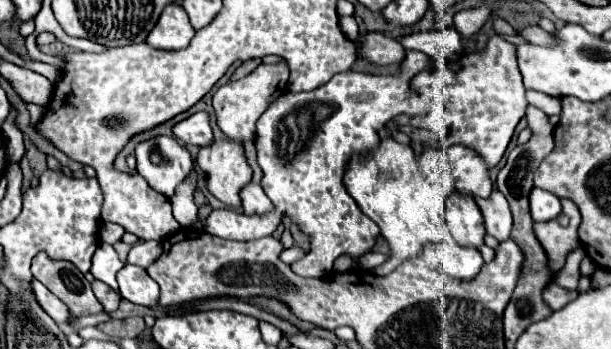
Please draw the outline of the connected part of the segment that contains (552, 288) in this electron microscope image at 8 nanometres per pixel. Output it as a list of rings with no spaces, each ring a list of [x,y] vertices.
[[[554,282],[549,283],[543,290],[543,298],[553,310],[561,310],[565,304],[575,300],[577,296],[577,291],[564,289]]]

